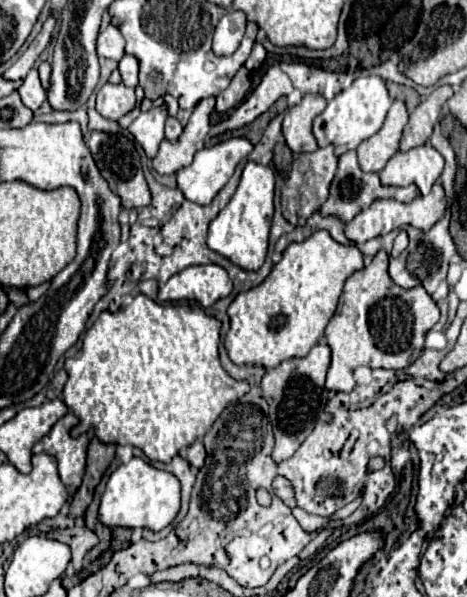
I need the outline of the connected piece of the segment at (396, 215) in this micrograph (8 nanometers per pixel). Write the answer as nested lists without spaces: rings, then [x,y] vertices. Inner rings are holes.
[[[438,180],[428,196],[416,196],[410,204],[404,204],[404,202],[398,202],[398,200],[392,200],[392,198],[374,200],[374,204],[370,204],[366,210],[356,214],[354,220],[350,220],[346,224],[346,238],[350,242],[354,242],[354,244],[360,244],[360,242],[366,242],[370,238],[376,238],[380,234],[388,234],[388,232],[392,232],[396,228],[402,228],[406,224],[428,232],[444,216],[444,210],[446,210],[446,198],[444,198],[442,182]]]

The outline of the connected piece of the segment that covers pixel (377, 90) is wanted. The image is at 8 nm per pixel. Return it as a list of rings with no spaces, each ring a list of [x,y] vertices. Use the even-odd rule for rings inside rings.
[[[378,76],[356,78],[352,82],[352,86],[342,90],[340,94],[336,94],[328,102],[326,110],[314,120],[312,132],[314,132],[318,146],[332,144],[336,156],[342,156],[348,150],[356,150],[356,146],[360,142],[374,136],[382,128],[390,104],[392,104],[392,100],[388,96],[388,90],[386,90],[386,84],[382,78],[378,78]]]

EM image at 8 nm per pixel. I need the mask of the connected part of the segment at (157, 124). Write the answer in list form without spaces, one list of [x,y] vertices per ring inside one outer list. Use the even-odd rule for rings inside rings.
[[[166,106],[140,112],[140,116],[128,126],[128,132],[144,148],[146,156],[152,160],[158,152],[158,144],[164,140],[164,120],[168,118]]]

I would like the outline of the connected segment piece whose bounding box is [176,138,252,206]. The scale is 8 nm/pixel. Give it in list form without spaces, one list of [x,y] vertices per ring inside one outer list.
[[[230,138],[212,148],[204,148],[194,154],[194,160],[188,168],[182,168],[176,174],[178,188],[182,190],[186,200],[196,202],[200,206],[208,206],[214,200],[214,196],[220,192],[220,188],[228,182],[228,178],[234,174],[234,170],[242,162],[242,158],[246,158],[250,152],[252,152],[252,144],[246,138]]]

